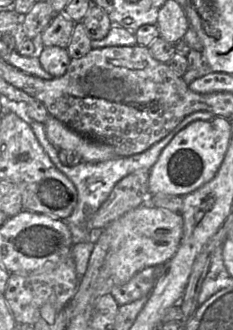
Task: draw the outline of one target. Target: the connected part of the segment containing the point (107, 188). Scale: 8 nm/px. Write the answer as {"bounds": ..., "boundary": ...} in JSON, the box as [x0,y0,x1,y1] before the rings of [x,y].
{"bounds":[18,107,215,243],"boundary":[[[24,107],[18,110],[19,116],[31,124],[31,128],[39,141],[40,145],[57,167],[75,186],[78,194],[78,201],[72,214],[64,220],[70,229],[74,243],[96,242],[96,233],[92,232],[87,227],[88,218],[93,215],[100,206],[107,200],[114,186],[127,175],[139,170],[150,170],[158,160],[163,149],[170,143],[170,141],[188,124],[197,120],[210,120],[215,115],[211,112],[197,111],[186,116],[166,137],[158,141],[144,152],[129,156],[116,157],[112,160],[107,160],[99,163],[81,162],[77,166],[68,167],[61,163],[59,159],[59,150],[52,145],[46,135],[45,124],[31,121],[24,113]]]}

